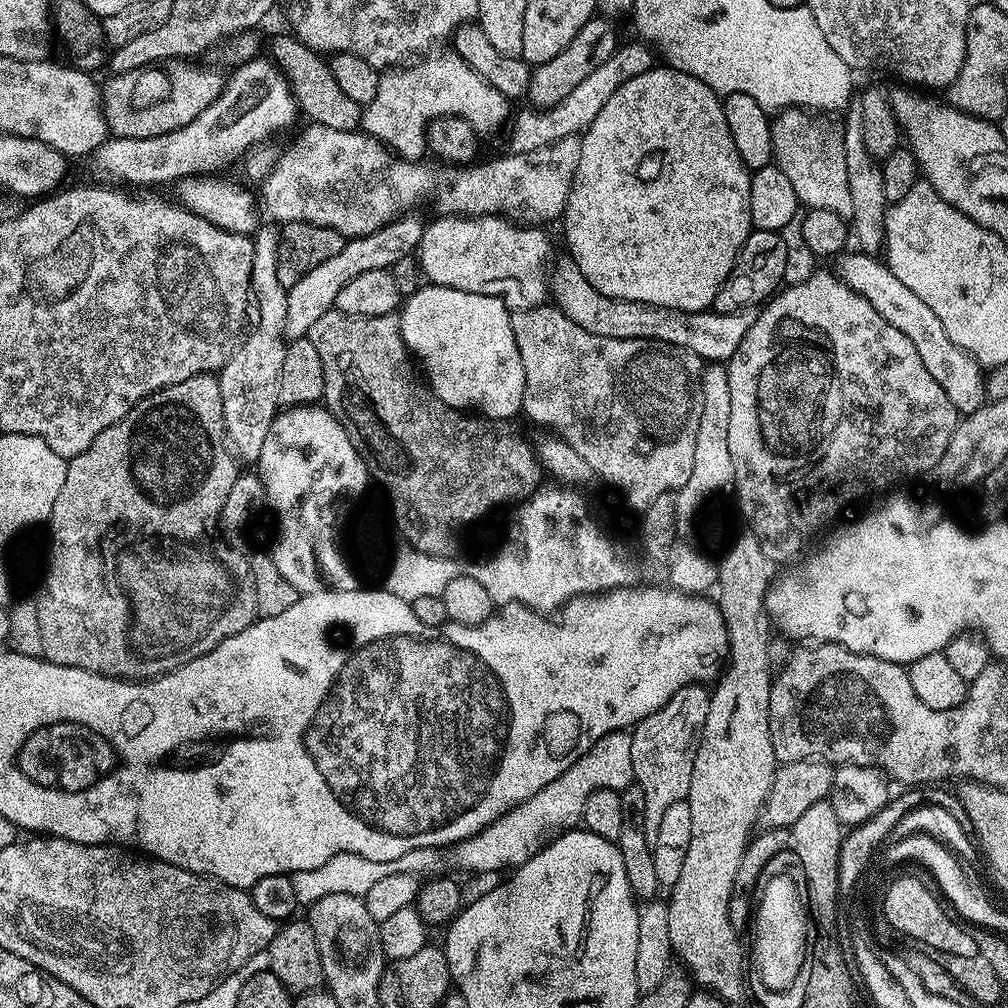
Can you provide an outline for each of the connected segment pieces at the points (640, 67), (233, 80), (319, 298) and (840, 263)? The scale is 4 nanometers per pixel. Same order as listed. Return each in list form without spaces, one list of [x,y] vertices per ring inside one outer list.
[[[621,43],[615,54],[606,62],[602,62],[602,66],[598,66],[598,70],[593,70],[586,79],[578,82],[578,86],[574,86],[574,90],[570,90],[570,94],[566,94],[566,98],[562,98],[562,102],[549,108],[528,106],[525,107],[525,112],[520,112],[517,116],[515,113],[510,120],[511,151],[533,152],[542,146],[550,146],[550,142],[558,142],[558,138],[583,133],[584,129],[590,126],[590,122],[594,122],[594,118],[598,118],[598,110],[602,110],[602,106],[606,106],[610,94],[614,94],[614,90],[618,90],[618,86],[622,86],[622,82],[630,82],[630,78],[638,78],[638,74],[646,74],[646,70],[654,67],[653,49],[647,43],[639,43]]]
[[[257,58],[255,60],[248,60],[245,64],[237,64],[231,69],[230,75],[224,81],[224,88],[218,94],[218,98],[214,98],[214,102],[210,102],[210,106],[206,106],[206,110],[202,110],[202,114],[198,114],[198,118],[194,118],[192,122],[186,122],[184,126],[176,130],[170,130],[168,134],[158,134],[154,138],[122,138],[121,136],[112,136],[102,142],[102,146],[98,146],[90,154],[90,160],[92,160],[92,168],[96,172],[105,172],[108,176],[113,176],[113,181],[124,182],[120,180],[126,180],[130,184],[168,184],[173,182],[179,182],[185,178],[193,177],[195,174],[203,173],[211,164],[216,164],[219,160],[236,160],[239,161],[241,157],[252,151],[253,148],[263,145],[271,138],[275,132],[280,132],[283,128],[288,128],[292,124],[292,119],[298,116],[298,109],[296,107],[296,99],[294,94],[290,90],[288,85],[288,79],[284,76],[284,73],[280,71],[278,65],[271,59]]]
[[[401,214],[392,223],[384,224],[365,236],[345,239],[342,250],[338,250],[334,258],[326,258],[326,262],[310,270],[306,277],[299,279],[292,288],[287,289],[284,335],[289,341],[305,337],[310,326],[335,307],[339,291],[351,279],[366,273],[367,270],[391,269],[400,258],[413,255],[419,249],[425,221],[408,215],[412,214]]]
[[[859,250],[850,252],[835,261],[837,264],[834,265],[834,271],[840,280],[862,294],[862,298],[866,298],[866,302],[870,302],[870,306],[874,306],[874,310],[878,310],[878,314],[882,314],[882,318],[890,322],[890,326],[902,330],[902,334],[906,334],[906,338],[914,342],[914,350],[918,350],[922,366],[926,366],[926,370],[930,370],[930,375],[934,377],[934,382],[938,382],[938,386],[946,390],[946,398],[954,402],[957,413],[967,414],[982,407],[986,402],[986,372],[982,365],[973,356],[954,346],[954,342],[950,342],[946,330],[942,330],[942,322],[938,322],[938,314],[934,314],[934,310],[930,310],[930,306],[926,306],[926,302],[922,302],[922,298],[918,298],[918,294],[914,294],[910,286],[898,282],[898,278],[894,278],[883,259]]]

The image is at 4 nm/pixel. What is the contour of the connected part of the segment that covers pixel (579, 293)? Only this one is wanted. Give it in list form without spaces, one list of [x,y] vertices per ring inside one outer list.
[[[571,258],[563,259],[555,261],[554,271],[550,276],[551,299],[555,307],[574,322],[578,322],[582,330],[590,330],[590,334],[598,334],[602,338],[657,340],[690,350],[705,362],[727,362],[734,350],[738,350],[742,338],[746,338],[746,330],[750,330],[752,325],[753,317],[739,312],[683,312],[666,306],[610,298],[590,286],[582,270],[578,270]]]

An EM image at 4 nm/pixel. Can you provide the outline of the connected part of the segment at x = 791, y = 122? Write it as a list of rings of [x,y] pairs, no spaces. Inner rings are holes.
[[[793,106],[784,109],[772,120],[772,151],[779,168],[790,178],[799,203],[805,209],[834,210],[848,218],[852,214],[852,199],[846,182],[846,158],[841,137],[808,136],[807,111]]]

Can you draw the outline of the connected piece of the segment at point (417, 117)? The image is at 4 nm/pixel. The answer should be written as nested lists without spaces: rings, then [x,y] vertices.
[[[455,51],[439,52],[432,54],[437,56],[424,58],[429,60],[421,64],[412,64],[397,72],[385,71],[374,102],[362,108],[363,131],[404,160],[420,160],[425,155],[426,129],[429,121],[438,116],[466,118],[477,134],[492,132],[499,124],[507,125],[510,120],[509,97],[494,90],[494,86],[490,86],[490,82],[479,76]]]

